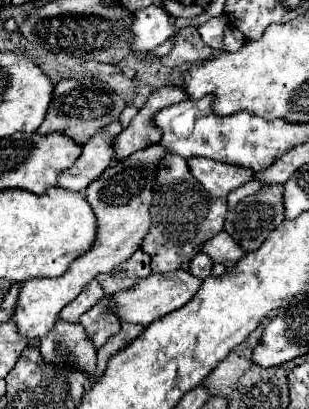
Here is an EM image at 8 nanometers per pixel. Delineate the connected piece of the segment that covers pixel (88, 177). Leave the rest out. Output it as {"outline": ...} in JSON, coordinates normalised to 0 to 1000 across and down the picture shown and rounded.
{"outline":[[[372,293],[359,298],[359,308],[340,308],[333,318],[320,318],[275,357],[269,357],[269,377],[249,386],[249,396],[210,416],[191,430],[191,455],[217,460],[217,465],[275,465],[307,435],[327,430],[327,421],[366,396],[372,386],[372,362],[366,362],[366,342],[372,333],[398,318],[392,298]]]}

